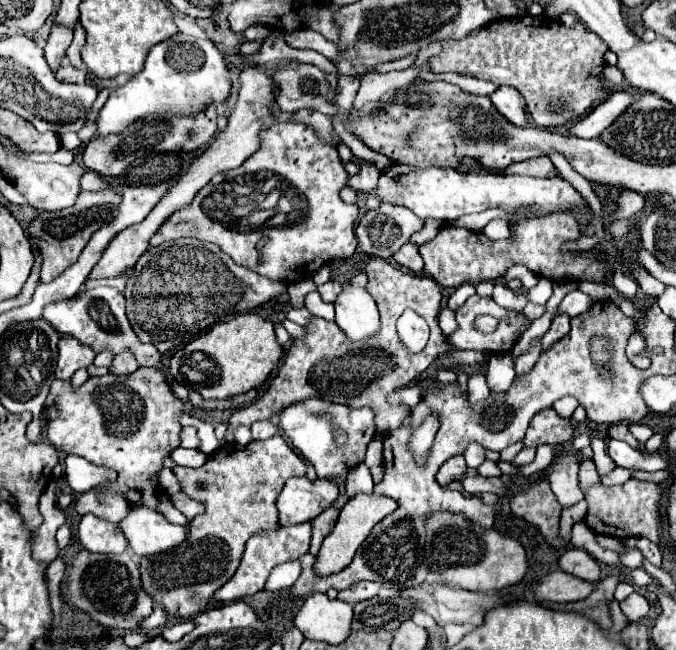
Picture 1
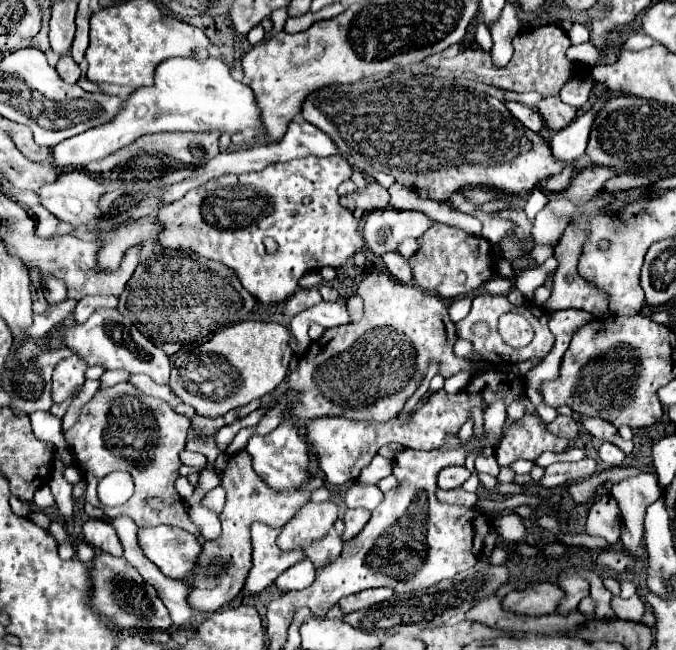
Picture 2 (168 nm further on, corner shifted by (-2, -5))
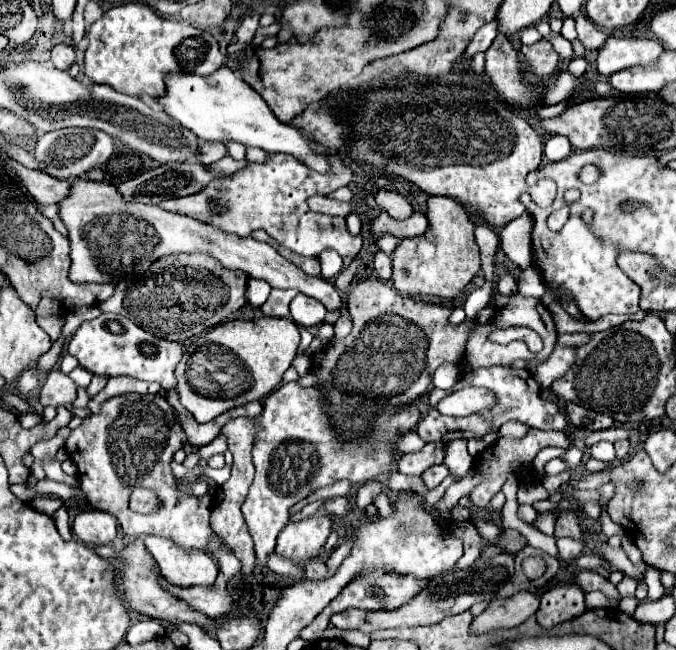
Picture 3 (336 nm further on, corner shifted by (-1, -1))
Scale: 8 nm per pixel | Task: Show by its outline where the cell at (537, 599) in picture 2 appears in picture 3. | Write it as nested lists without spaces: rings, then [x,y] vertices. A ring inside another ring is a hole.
[[[518,592],[510,598],[492,600],[486,610],[474,618],[474,624],[470,624],[470,632],[484,634],[490,630],[520,626],[526,618],[536,614],[538,604],[540,598],[532,592]]]

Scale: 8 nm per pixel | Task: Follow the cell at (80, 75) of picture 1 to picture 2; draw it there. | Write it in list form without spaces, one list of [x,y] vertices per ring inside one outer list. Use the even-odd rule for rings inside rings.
[[[71,56],[59,60],[57,72],[59,72],[61,80],[67,82],[67,84],[77,84],[77,80],[79,80],[79,76],[81,76],[81,70],[79,70],[79,66],[73,62]]]

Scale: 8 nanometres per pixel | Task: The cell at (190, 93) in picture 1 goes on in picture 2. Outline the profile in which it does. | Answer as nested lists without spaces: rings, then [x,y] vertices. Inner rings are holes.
[[[191,56],[185,58],[171,58],[171,60],[163,60],[157,70],[155,70],[155,84],[151,88],[139,88],[135,92],[129,94],[129,98],[123,102],[119,114],[115,116],[115,120],[91,128],[79,136],[67,138],[63,142],[59,142],[53,148],[53,162],[59,168],[67,168],[67,166],[87,166],[93,160],[99,160],[107,154],[117,152],[119,148],[131,144],[135,138],[143,136],[143,134],[151,134],[151,132],[173,132],[173,130],[181,130],[181,132],[209,132],[209,130],[217,130],[217,132],[243,132],[243,130],[255,130],[259,132],[261,128],[261,118],[259,118],[259,110],[255,106],[255,94],[249,86],[237,82],[231,78],[229,66],[223,64],[219,58],[209,56],[207,60],[199,62]]]

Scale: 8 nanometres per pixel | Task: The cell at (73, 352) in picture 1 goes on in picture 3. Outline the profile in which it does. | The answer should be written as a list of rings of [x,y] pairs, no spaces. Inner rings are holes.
[[[54,368],[44,378],[38,402],[42,406],[66,406],[66,404],[74,402],[76,388],[78,386],[74,384],[74,380],[70,376],[66,376],[62,370]]]

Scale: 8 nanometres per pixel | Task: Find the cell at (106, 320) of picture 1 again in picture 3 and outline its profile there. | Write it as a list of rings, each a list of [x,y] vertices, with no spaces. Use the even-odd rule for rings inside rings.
[[[100,314],[98,318],[84,322],[72,336],[68,344],[68,354],[72,354],[82,368],[96,376],[132,376],[138,380],[158,382],[164,390],[174,388],[174,370],[182,358],[182,344],[156,338],[132,320],[120,314]]]

